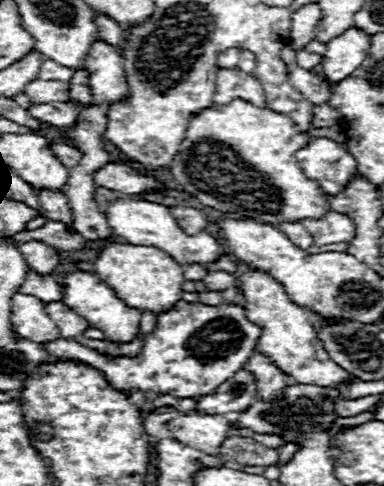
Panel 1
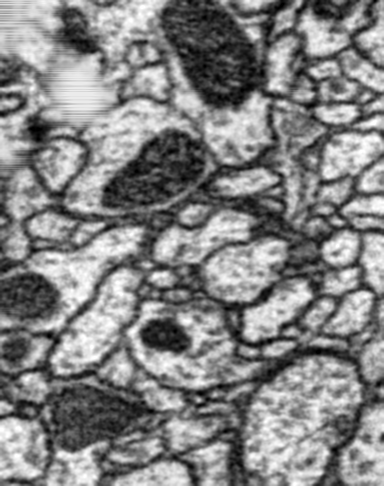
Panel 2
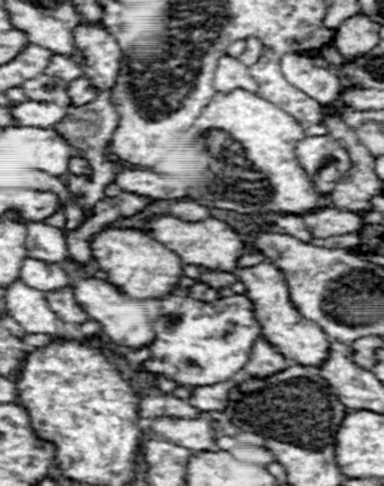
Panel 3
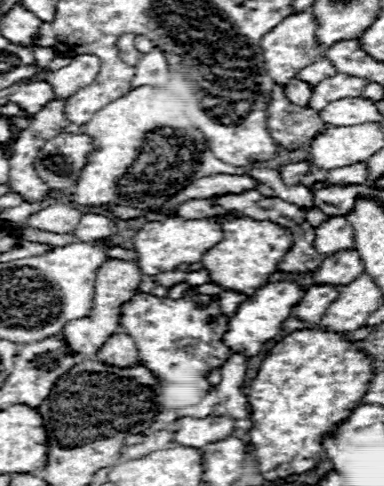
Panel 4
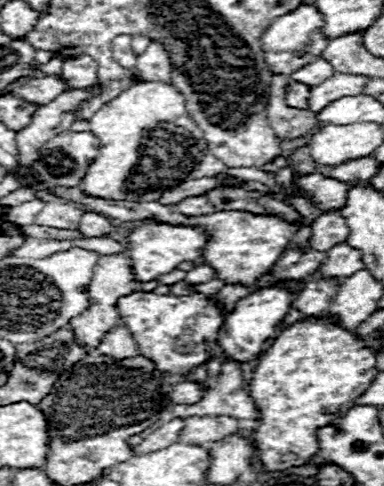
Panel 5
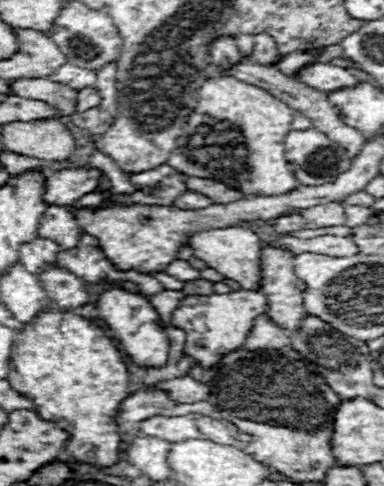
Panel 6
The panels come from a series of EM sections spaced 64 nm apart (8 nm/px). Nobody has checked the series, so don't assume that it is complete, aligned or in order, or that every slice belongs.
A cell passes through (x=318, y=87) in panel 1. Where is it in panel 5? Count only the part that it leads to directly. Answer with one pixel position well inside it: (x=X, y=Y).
(x=81, y=71)

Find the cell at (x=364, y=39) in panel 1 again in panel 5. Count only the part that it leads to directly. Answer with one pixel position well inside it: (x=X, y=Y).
(x=17, y=17)

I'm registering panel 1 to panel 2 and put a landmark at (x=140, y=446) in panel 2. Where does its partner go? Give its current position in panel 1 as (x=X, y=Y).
(x=243, y=446)

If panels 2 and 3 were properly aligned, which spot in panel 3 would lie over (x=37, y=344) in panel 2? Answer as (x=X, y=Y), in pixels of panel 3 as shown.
(x=346, y=344)

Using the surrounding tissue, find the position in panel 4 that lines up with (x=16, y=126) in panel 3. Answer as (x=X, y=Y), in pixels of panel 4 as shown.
(x=367, y=126)

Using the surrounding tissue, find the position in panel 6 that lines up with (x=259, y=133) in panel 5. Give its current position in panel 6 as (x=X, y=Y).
(x=124, y=131)

